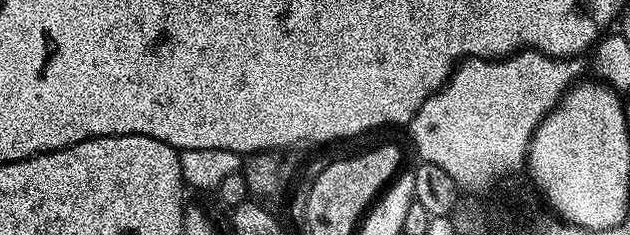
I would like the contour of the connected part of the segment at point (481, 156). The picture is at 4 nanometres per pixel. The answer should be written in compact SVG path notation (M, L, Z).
M517 51L513 55L507 56L506 59L465 59L455 68L454 73L448 79L447 84L437 93L433 93L425 101L425 105L421 105L421 109L417 109L417 113L412 117L409 130L411 130L411 139L415 142L415 151L420 156L422 162L432 163L441 169L445 169L445 173L449 173L449 177L453 177L453 181L457 181L457 185L467 193L484 193L503 182L504 179L514 176L516 173L522 172L527 166L527 150L531 144L533 133L537 129L537 125L547 116L550 111L556 107L571 90L573 84L580 78L579 75L583 71L582 58L574 59L550 59L547 55L543 55L540 51Z

